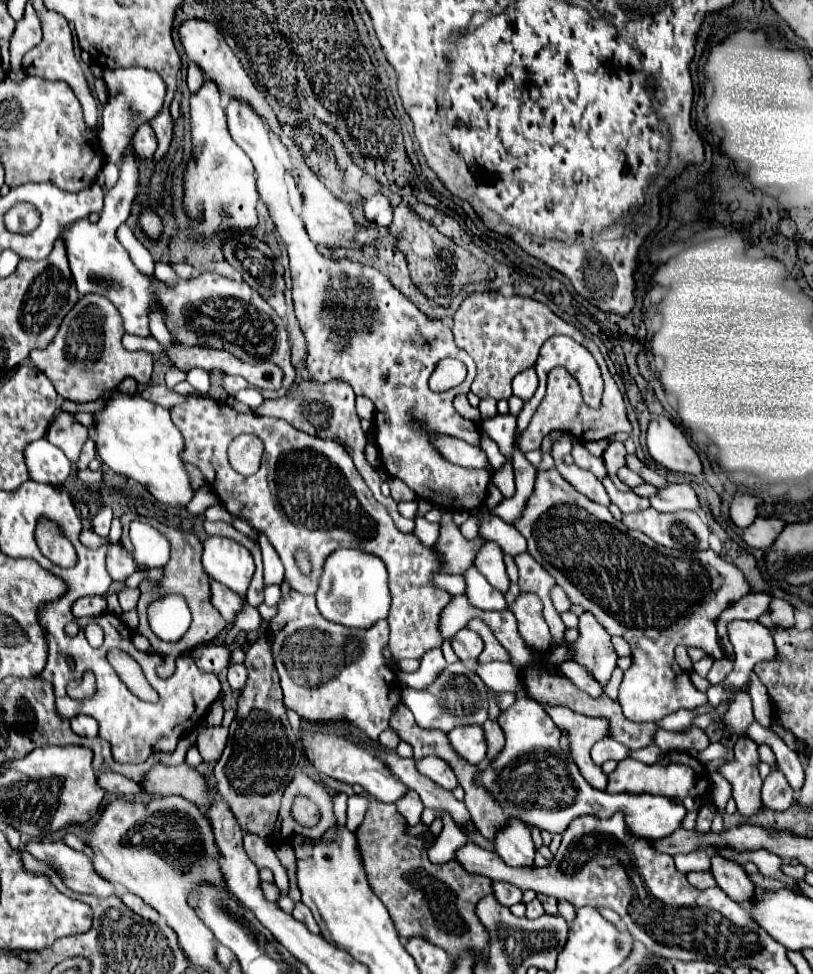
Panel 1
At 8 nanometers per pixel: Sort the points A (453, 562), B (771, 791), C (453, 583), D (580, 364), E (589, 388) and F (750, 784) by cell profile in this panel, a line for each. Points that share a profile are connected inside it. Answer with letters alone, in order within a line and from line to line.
A
B
C
D E
F

